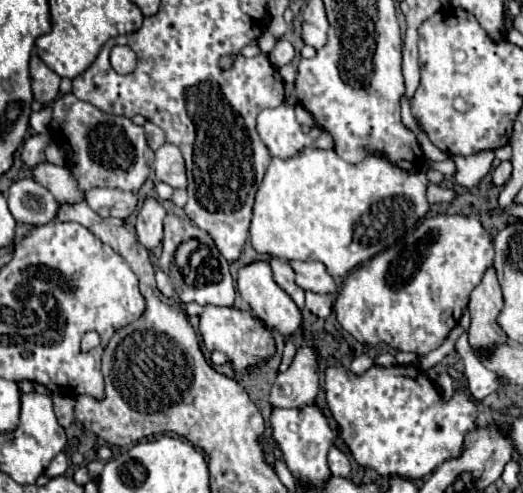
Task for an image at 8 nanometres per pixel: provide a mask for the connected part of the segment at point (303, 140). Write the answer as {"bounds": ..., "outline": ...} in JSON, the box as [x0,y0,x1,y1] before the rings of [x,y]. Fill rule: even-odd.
{"bounds":[257,103,321,159],"outline":[[[287,103],[275,109],[263,109],[257,117],[257,131],[269,153],[281,159],[295,157],[305,147],[311,147],[321,133],[319,129],[303,133],[301,125],[295,119],[293,107]]]}

